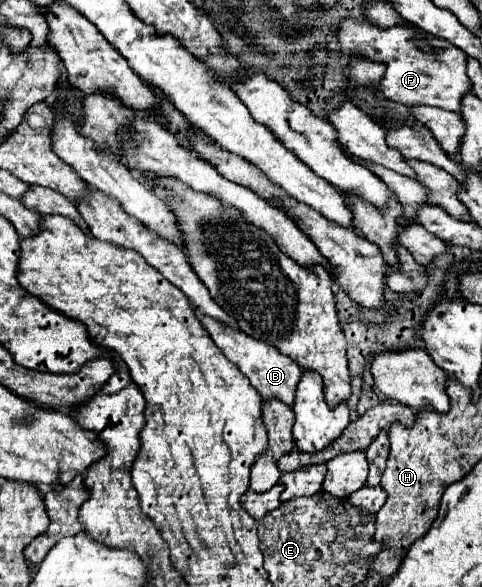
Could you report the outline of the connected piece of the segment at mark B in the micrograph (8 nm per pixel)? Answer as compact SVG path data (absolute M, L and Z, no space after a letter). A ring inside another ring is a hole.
M194 309L196 311L196 317L200 319L202 327L208 331L208 335L212 337L212 341L224 351L224 355L238 365L238 369L250 379L250 385L254 385L254 389L262 395L262 399L280 399L284 401L286 405L292 407L294 403L294 393L296 393L296 385L300 381L300 375L302 375L302 367L292 361L288 355L282 355L276 347L260 341L260 339L254 339L250 335L246 335L244 331L240 331L238 327L232 327L232 325L226 325L214 317L208 317L204 315L200 309Z

